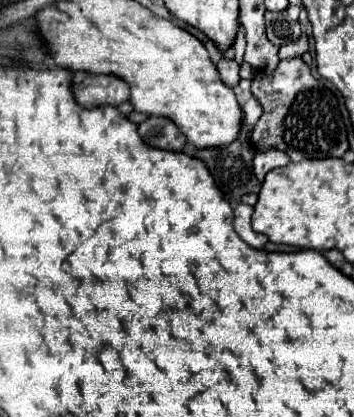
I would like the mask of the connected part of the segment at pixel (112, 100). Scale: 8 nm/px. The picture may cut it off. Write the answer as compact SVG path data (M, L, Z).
M75 72L73 96L83 108L119 106L129 100L129 86L115 76L89 76L85 72Z

